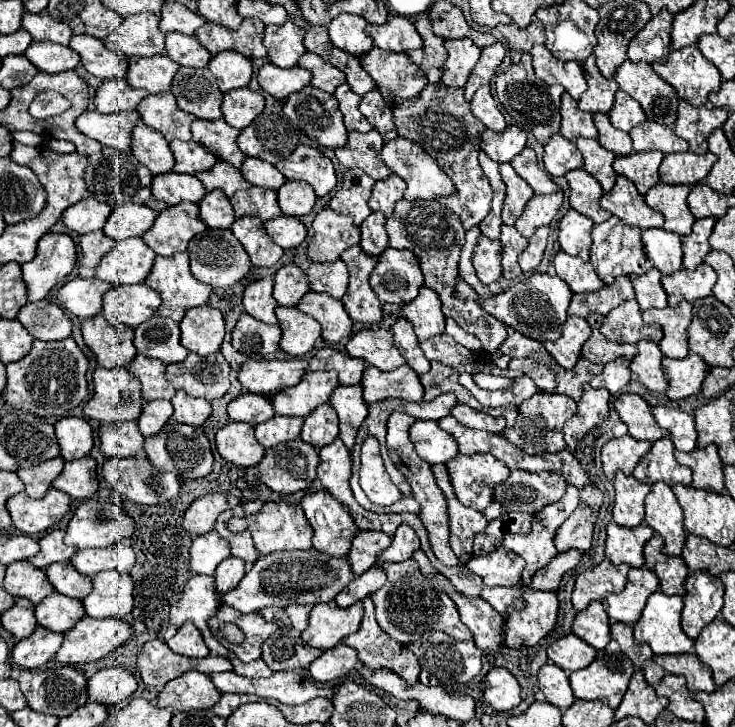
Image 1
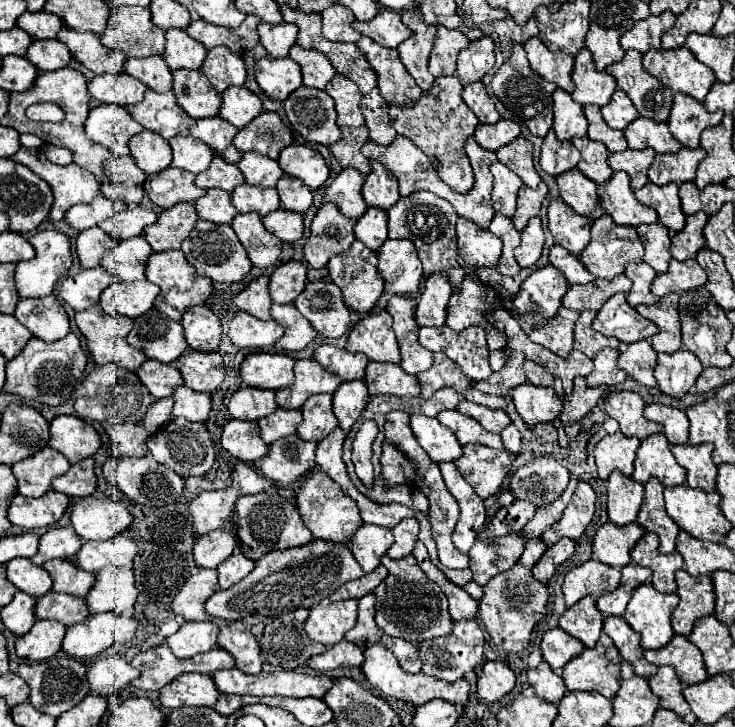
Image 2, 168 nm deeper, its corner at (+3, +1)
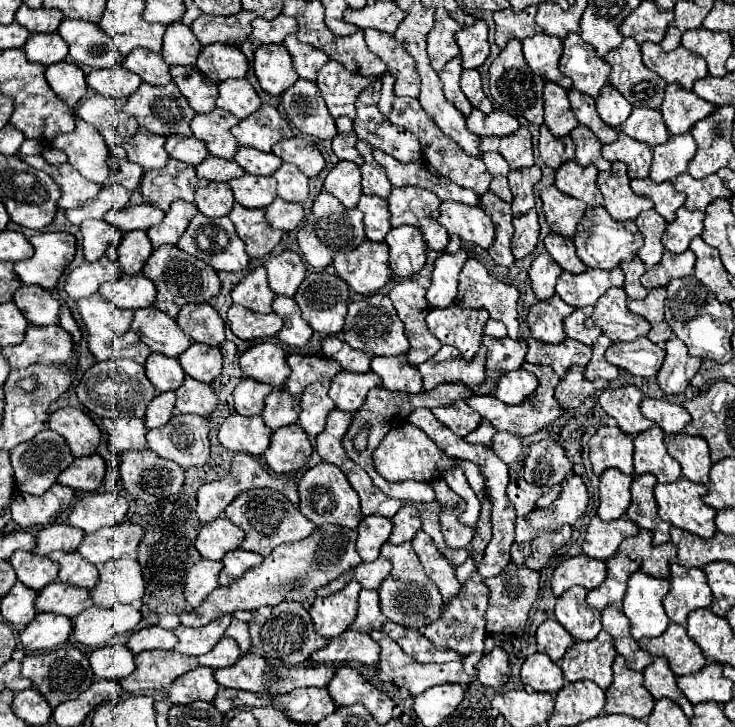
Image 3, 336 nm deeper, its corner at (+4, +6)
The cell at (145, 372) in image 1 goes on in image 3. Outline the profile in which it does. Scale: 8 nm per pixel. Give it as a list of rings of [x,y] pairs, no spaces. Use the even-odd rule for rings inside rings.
[[[159,353],[149,355],[149,359],[145,363],[145,371],[147,371],[147,379],[161,393],[175,391],[185,379],[185,371],[179,365],[179,361],[165,357],[165,355],[159,355]]]

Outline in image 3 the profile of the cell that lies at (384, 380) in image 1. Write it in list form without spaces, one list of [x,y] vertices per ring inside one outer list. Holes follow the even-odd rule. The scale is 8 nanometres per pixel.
[[[405,355],[397,357],[373,357],[371,359],[371,371],[381,377],[381,383],[389,391],[407,391],[407,393],[419,393],[421,387],[421,375],[417,367],[411,367],[407,363]]]

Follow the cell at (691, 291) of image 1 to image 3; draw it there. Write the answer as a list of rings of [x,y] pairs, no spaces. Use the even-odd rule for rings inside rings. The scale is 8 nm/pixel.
[[[691,249],[673,255],[671,251],[663,253],[663,259],[651,269],[647,269],[647,273],[641,277],[641,283],[645,289],[657,289],[657,287],[665,287],[665,283],[673,281],[673,279],[683,279],[689,277],[693,273],[695,267],[695,253]]]

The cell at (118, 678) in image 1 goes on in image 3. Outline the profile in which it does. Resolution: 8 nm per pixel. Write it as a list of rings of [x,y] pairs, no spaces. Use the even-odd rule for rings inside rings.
[[[109,643],[101,649],[95,649],[89,655],[89,663],[97,679],[121,681],[135,671],[133,653],[121,643]]]

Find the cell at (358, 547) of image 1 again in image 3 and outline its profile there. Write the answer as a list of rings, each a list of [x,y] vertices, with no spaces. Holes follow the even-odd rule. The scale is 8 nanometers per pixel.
[[[365,517],[357,529],[359,537],[357,537],[357,553],[361,555],[361,559],[365,563],[369,561],[375,561],[379,557],[379,549],[381,545],[389,539],[391,535],[391,519],[385,519],[385,517]]]

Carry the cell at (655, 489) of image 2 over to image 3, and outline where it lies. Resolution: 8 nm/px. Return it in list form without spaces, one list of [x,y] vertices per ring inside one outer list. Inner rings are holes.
[[[651,473],[635,477],[635,481],[631,485],[633,501],[631,501],[631,507],[627,509],[627,517],[631,521],[635,521],[639,527],[653,531],[653,543],[663,545],[665,541],[669,541],[671,523],[663,521],[657,513],[659,509],[657,509],[655,495],[653,495],[655,483],[657,483],[657,479]]]

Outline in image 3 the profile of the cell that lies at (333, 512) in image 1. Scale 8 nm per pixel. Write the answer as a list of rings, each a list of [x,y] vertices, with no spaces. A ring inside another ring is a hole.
[[[319,463],[303,473],[297,487],[299,487],[299,497],[301,497],[299,509],[317,527],[339,525],[339,527],[357,529],[357,525],[361,523],[363,515],[361,515],[361,507],[359,507],[359,497],[339,467],[335,467],[331,463]]]

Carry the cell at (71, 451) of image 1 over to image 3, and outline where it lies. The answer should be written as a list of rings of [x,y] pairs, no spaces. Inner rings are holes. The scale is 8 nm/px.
[[[63,407],[53,411],[49,417],[49,427],[65,439],[75,457],[93,455],[101,441],[99,427],[77,407]]]

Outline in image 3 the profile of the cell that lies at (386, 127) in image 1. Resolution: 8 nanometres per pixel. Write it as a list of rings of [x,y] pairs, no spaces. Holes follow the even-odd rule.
[[[377,79],[369,87],[365,87],[357,97],[357,117],[353,119],[355,133],[359,135],[359,139],[367,141],[375,149],[385,151],[397,161],[419,159],[419,139],[413,133],[395,127],[391,121],[387,121],[387,117],[379,111],[380,95],[381,79]]]

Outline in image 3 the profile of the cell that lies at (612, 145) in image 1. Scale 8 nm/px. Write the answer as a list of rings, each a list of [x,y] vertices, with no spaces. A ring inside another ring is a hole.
[[[571,89],[569,91],[569,101],[571,101],[571,109],[575,113],[575,117],[579,119],[581,125],[589,127],[597,139],[601,143],[613,143],[619,135],[619,131],[615,127],[609,127],[597,113],[595,109],[595,99],[585,95],[585,93],[579,93],[577,89]]]

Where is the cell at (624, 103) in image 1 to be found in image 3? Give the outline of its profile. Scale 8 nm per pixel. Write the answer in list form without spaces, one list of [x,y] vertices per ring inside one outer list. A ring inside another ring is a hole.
[[[609,83],[601,89],[601,95],[597,97],[597,111],[601,115],[601,119],[611,125],[611,127],[619,127],[629,115],[631,115],[631,103]]]

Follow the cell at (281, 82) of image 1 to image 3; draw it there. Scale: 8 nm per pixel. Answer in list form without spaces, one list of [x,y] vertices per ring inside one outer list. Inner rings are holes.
[[[261,45],[255,51],[253,69],[261,89],[271,95],[281,95],[299,79],[293,59],[283,45]]]

